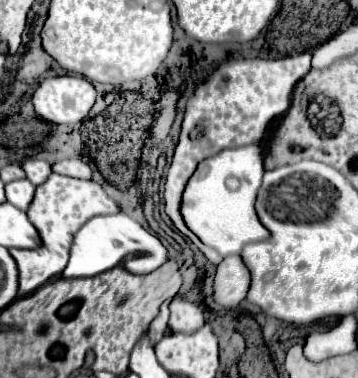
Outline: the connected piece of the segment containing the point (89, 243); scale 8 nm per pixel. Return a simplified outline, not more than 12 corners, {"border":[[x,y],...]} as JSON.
{"border":[[126,213],[90,219],[64,277],[92,277],[128,255],[166,255]]}

